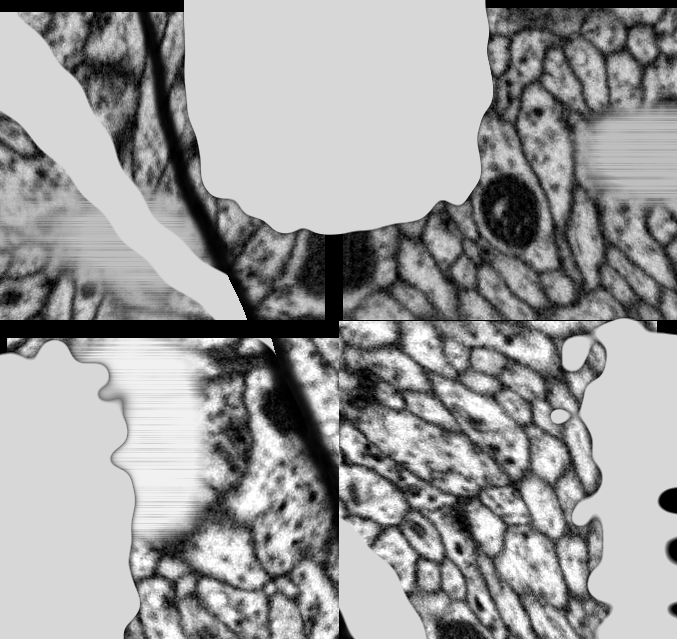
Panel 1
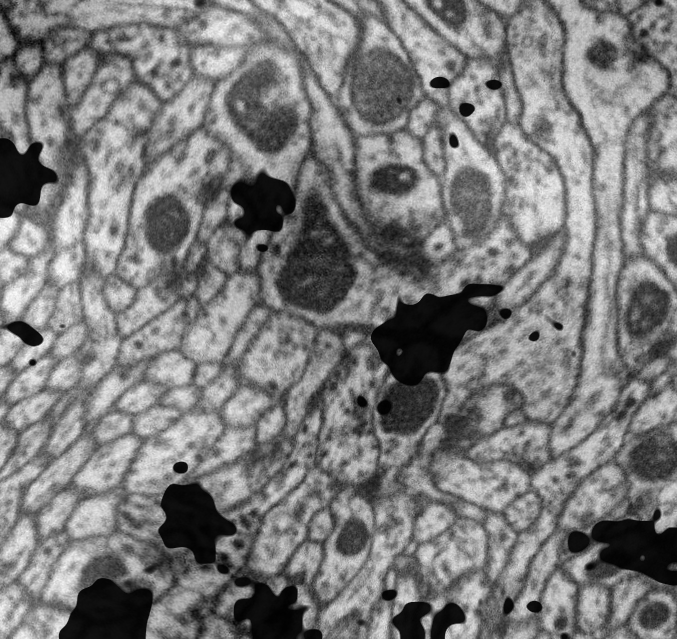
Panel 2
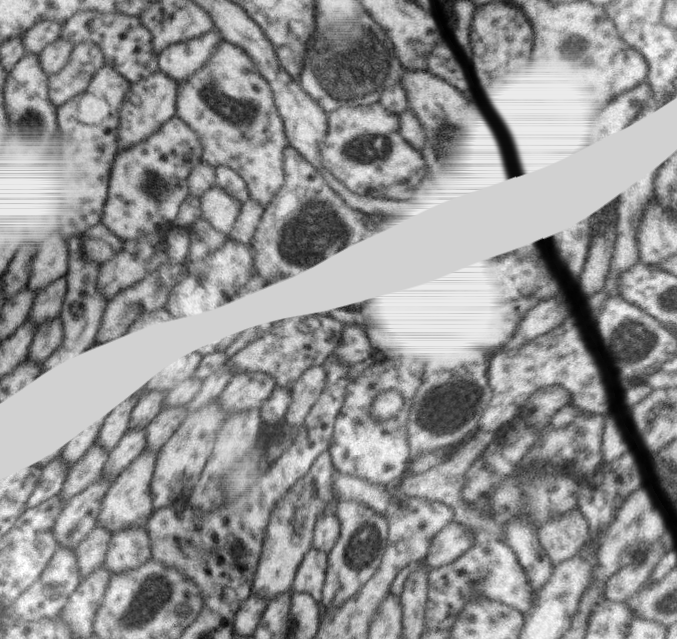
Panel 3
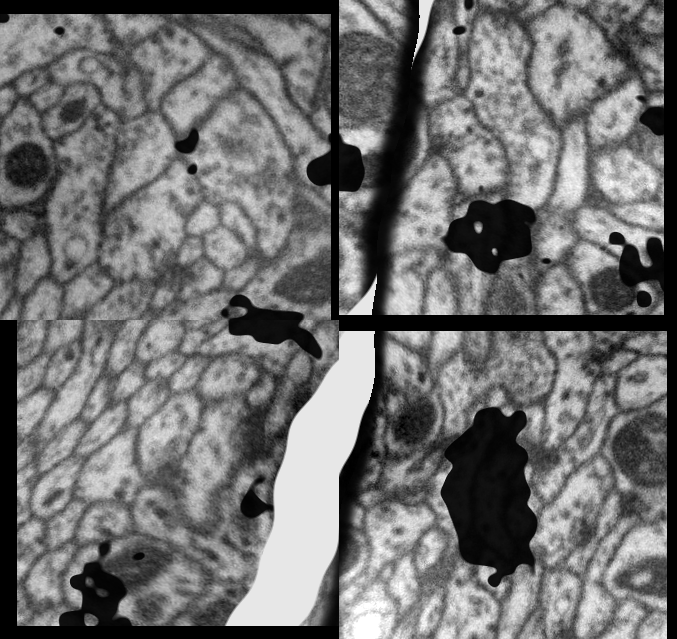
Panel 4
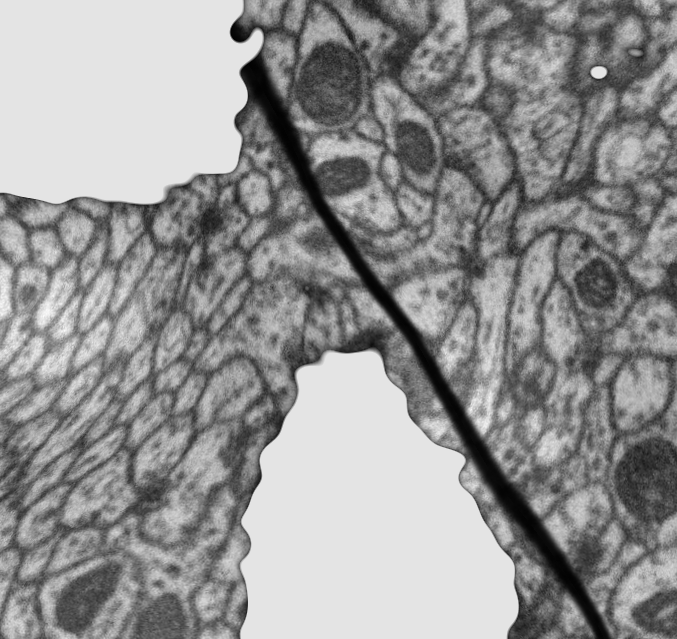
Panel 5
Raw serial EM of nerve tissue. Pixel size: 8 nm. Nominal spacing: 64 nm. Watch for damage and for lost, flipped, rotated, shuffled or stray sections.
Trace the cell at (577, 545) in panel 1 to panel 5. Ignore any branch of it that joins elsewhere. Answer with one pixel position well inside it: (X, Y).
(20, 626)

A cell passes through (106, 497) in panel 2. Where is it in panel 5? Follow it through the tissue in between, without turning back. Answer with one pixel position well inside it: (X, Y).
(78, 545)

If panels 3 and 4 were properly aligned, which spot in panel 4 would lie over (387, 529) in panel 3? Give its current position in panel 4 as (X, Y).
(368, 537)

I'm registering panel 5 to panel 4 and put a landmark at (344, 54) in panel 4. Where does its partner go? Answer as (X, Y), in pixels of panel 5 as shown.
(319, 69)

